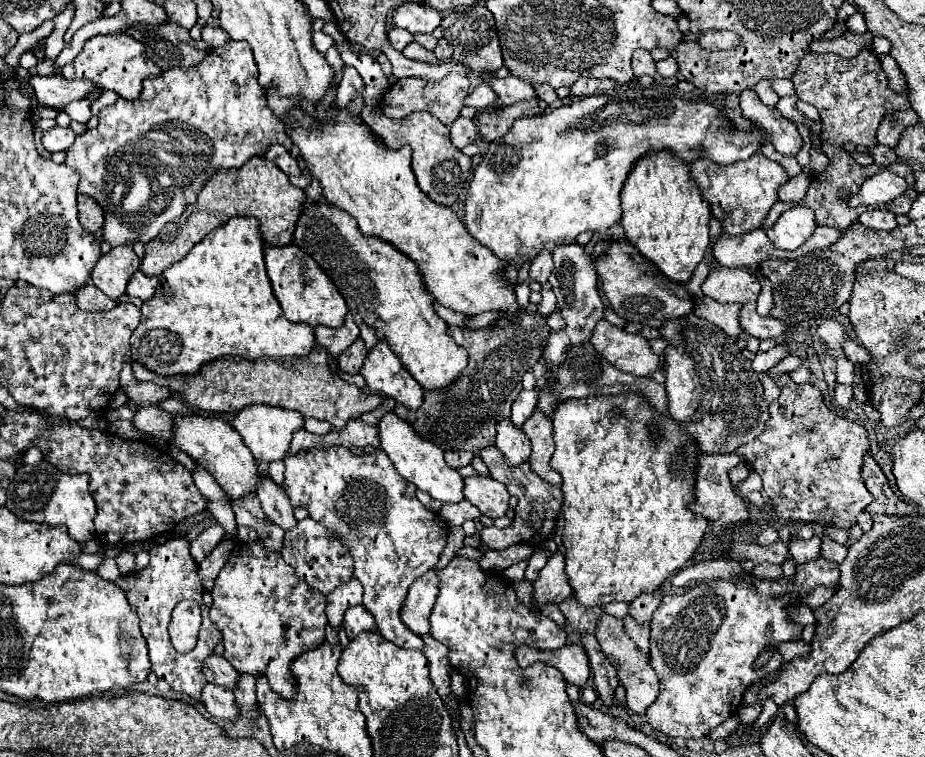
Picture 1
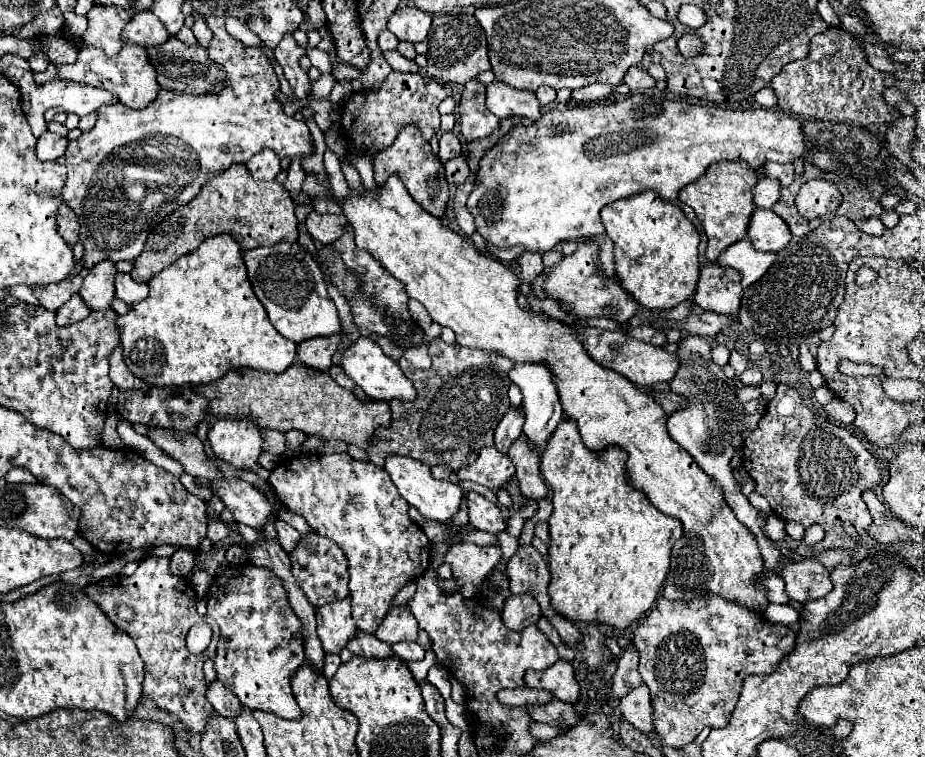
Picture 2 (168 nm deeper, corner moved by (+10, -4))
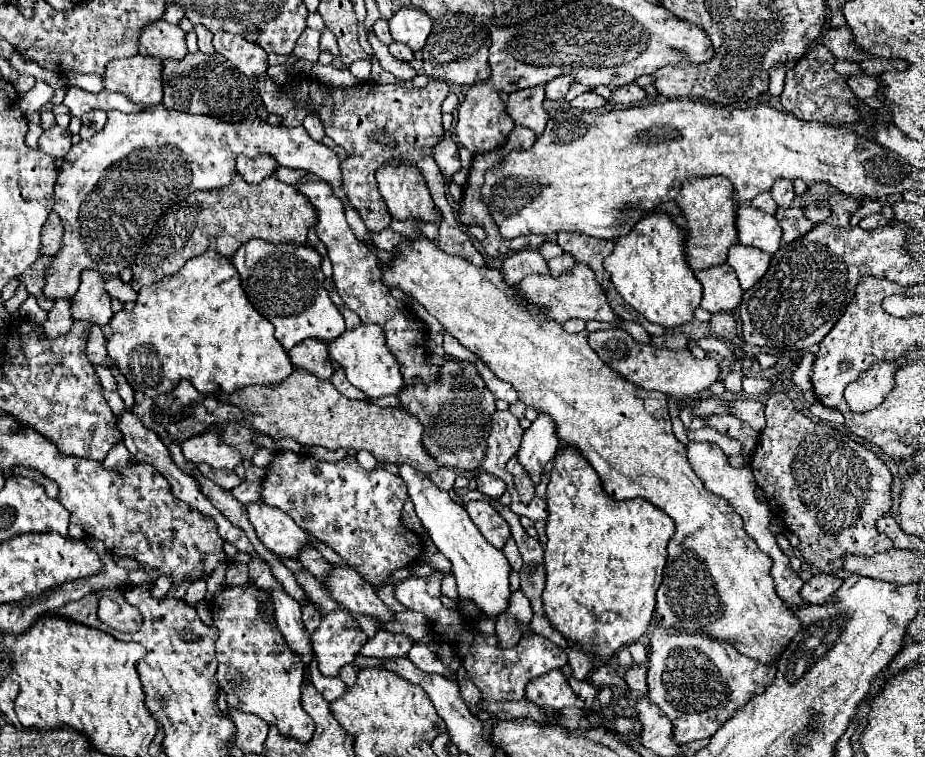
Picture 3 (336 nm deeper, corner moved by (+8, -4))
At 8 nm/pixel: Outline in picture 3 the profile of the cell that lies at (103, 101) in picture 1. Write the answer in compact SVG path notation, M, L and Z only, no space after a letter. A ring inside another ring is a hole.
M90 111L82 117L82 129L80 129L80 137L82 139L90 139L92 135L96 135L106 123L106 113L104 111Z

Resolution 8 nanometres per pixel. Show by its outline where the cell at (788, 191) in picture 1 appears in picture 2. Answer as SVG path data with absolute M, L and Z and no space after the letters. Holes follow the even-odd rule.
M768 177L758 179L756 187L752 189L756 207L758 209L770 209L780 199L780 191L782 191L782 187L776 183L776 179L768 179Z

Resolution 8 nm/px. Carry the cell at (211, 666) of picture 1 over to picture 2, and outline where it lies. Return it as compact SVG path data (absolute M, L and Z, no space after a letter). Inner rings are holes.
M218 679L212 681L212 683L208 683L206 699L224 717L234 717L240 711L240 701L236 699L236 695L232 695L232 691L226 689L224 683L220 683Z

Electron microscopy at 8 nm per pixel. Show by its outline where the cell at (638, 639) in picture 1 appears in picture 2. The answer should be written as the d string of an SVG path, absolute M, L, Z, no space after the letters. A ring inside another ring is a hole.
M628 645L622 649L618 659L618 669L612 677L612 695L624 697L630 689L642 685L640 673L638 673L638 651Z

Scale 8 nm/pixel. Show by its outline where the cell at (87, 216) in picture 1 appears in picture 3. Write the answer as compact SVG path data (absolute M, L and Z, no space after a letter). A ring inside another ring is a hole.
M50 211L44 229L42 229L42 255L44 257L52 257L58 253L62 245L62 223L58 219L58 215L54 215L54 211Z

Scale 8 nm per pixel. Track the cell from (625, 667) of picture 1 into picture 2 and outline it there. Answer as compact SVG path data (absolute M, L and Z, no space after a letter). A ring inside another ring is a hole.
M646 685L634 687L628 695L620 699L622 717L632 723L642 733L652 731L652 705L650 705L650 691Z

